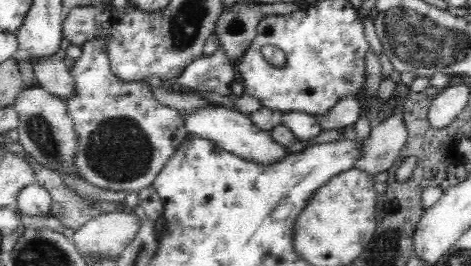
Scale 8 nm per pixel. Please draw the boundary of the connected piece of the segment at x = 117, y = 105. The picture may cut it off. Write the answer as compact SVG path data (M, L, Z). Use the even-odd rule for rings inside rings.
M98 36L89 40L84 45L80 46L81 56L75 60L74 64L69 70L71 79L74 82L74 93L70 95L70 98L66 98L66 110L70 118L72 119L72 129L76 130L76 139L79 144L77 145L77 152L75 158L72 161L72 169L76 176L84 179L88 184L97 186L104 190L112 190L112 192L124 191L126 194L137 192L139 193L142 188L152 186L154 179L166 163L170 161L170 158L176 153L176 150L180 147L180 144L184 142L187 129L185 128L182 115L176 109L166 106L155 98L153 90L151 90L145 84L140 81L137 82L124 82L122 83L116 76L111 72L111 66L109 65L108 57L108 44L110 44L110 38L108 36Z

